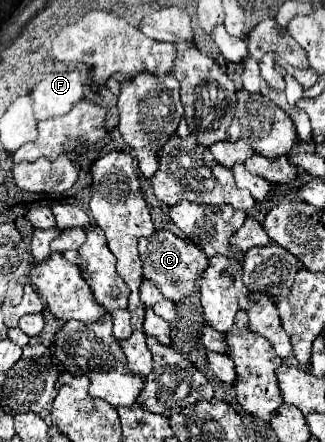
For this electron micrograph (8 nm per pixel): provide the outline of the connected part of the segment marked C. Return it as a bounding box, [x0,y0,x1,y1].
[139,231,209,303]

